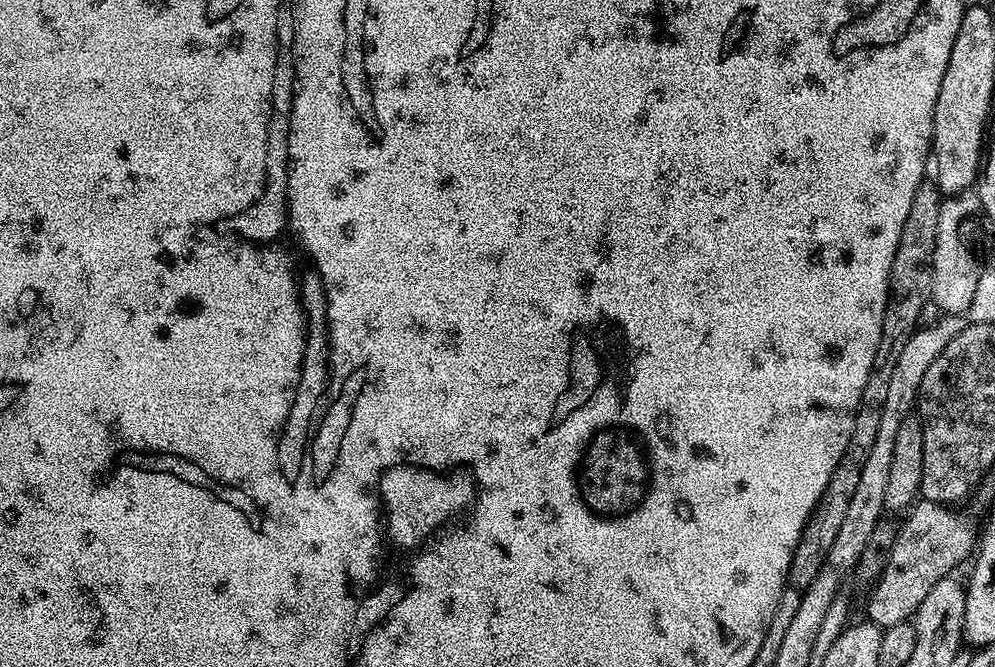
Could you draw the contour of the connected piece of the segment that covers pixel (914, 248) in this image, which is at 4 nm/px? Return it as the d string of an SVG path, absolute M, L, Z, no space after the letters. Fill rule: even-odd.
M925 182L918 186L914 194L914 202L910 202L910 214L906 214L906 226L902 226L902 238L898 238L898 250L894 254L894 262L888 279L888 301L882 318L882 338L878 342L878 354L874 354L874 366L866 380L866 387L859 402L859 410L855 414L854 429L851 430L850 442L844 451L834 474L831 475L827 490L817 509L825 509L833 503L836 488L844 488L840 496L838 511L834 520L838 525L846 518L847 507L854 498L855 488L862 474L863 463L866 462L870 449L874 446L882 420L882 407L886 404L887 390L890 387L894 366L898 363L898 354L902 354L902 346L916 333L921 323L920 315L924 307L929 307L932 299L932 259L934 258L934 242L938 238L938 214L942 193L935 183Z

